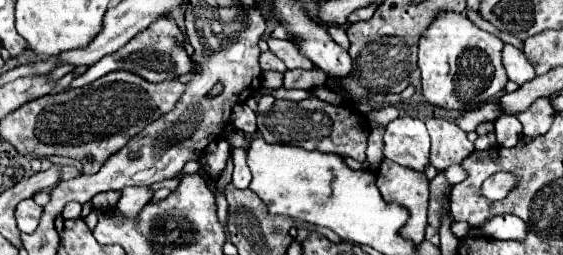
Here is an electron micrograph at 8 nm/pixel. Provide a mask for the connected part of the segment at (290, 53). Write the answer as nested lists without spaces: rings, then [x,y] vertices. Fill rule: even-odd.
[[[269,38],[267,40],[267,46],[269,46],[269,50],[277,56],[277,58],[281,58],[283,62],[285,62],[285,66],[289,68],[289,70],[293,70],[293,68],[313,68],[313,62],[309,60],[309,58],[305,58],[305,56],[301,56],[299,54],[299,50],[297,50],[297,46],[295,44],[289,44],[287,40],[275,40],[275,38]]]

